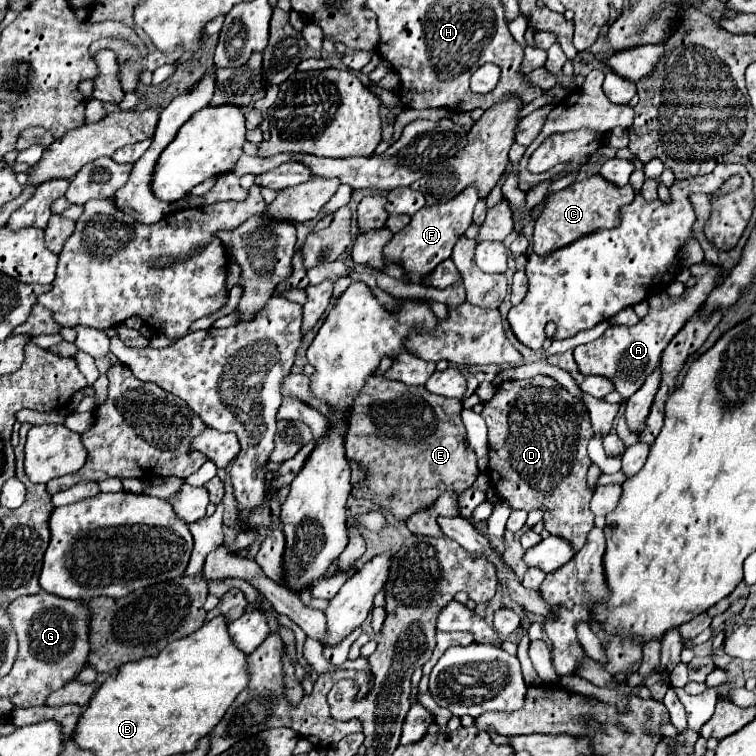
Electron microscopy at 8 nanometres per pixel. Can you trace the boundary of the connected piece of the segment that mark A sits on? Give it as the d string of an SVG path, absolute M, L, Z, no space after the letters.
M697 263L691 265L691 275L697 277L697 285L687 289L681 297L669 297L665 291L659 295L651 295L649 299L649 313L645 319L641 319L633 327L625 325L611 325L597 341L575 347L575 363L583 375L601 375L611 379L613 387L621 395L633 395L645 379L653 373L653 369L659 365L661 353L669 345L669 341L681 331L685 321L699 311L699 307L705 303L707 295L715 289L715 281L721 279L721 267L711 263Z

